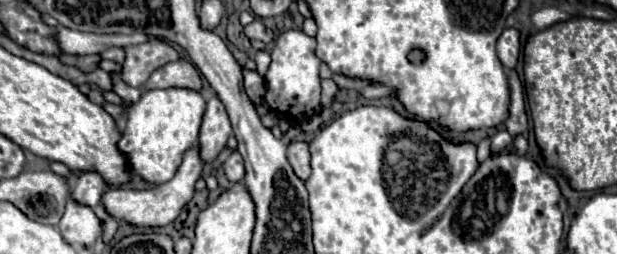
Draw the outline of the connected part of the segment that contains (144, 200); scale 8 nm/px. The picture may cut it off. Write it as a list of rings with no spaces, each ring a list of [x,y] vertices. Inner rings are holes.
[[[191,148],[187,150],[183,164],[179,166],[179,170],[175,172],[175,176],[169,182],[145,188],[145,190],[125,190],[125,188],[113,188],[113,190],[105,190],[101,194],[101,204],[105,206],[105,212],[109,216],[113,216],[119,222],[131,224],[131,226],[139,226],[139,228],[161,228],[167,226],[171,222],[175,222],[175,218],[179,216],[181,208],[191,200],[193,190],[195,190],[195,182],[201,176],[205,164],[199,158],[199,148]]]

